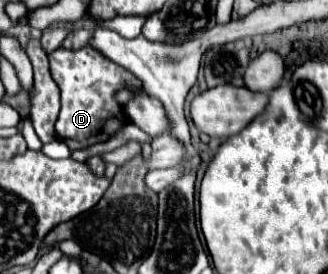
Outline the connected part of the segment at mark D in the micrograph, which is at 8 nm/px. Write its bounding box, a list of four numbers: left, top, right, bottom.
[49,47,141,147]

